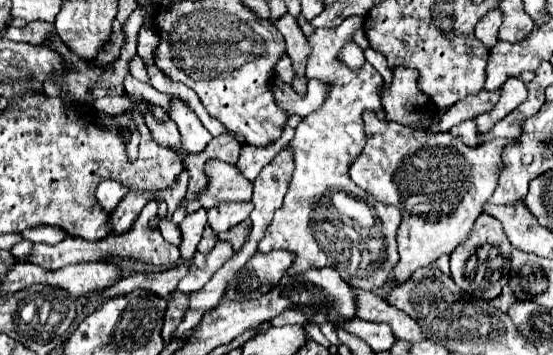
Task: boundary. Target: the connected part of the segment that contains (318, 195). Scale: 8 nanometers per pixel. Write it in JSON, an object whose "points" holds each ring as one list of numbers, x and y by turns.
{"points":[[351,16,343,20,337,28,317,28,313,36,309,36,309,44,313,48,307,64,307,76,317,78,319,82,325,84,327,88,327,98,325,102,307,118,301,120,297,126,297,134,293,142,289,144,295,152,295,172,293,180,289,184,289,192,285,194,283,206,275,212,273,222,269,224,263,240,259,242,261,252,269,252,275,248,289,250,295,254,295,260,287,272,299,274,307,272,309,268,335,268,343,280,347,280,351,286,379,292,383,286,391,280,391,272,395,264,399,262,397,254,397,244,395,244,395,234,401,222,401,212,393,206,385,206,377,202,373,196,363,192,359,186,355,186,349,178,349,164,359,156,365,144,365,130,363,130,363,120,361,114,365,108,381,108,381,96,379,90,383,86,381,74,371,66,363,64,357,72,345,66,339,60,339,50,353,40,353,32,363,28,363,16]]}

